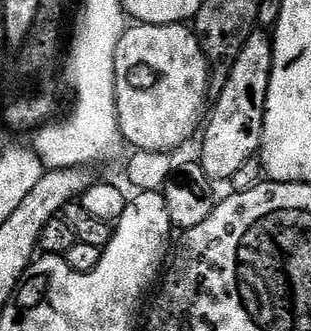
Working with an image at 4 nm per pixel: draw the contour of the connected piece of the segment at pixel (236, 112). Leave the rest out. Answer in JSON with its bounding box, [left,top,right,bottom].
[200,29,274,183]

